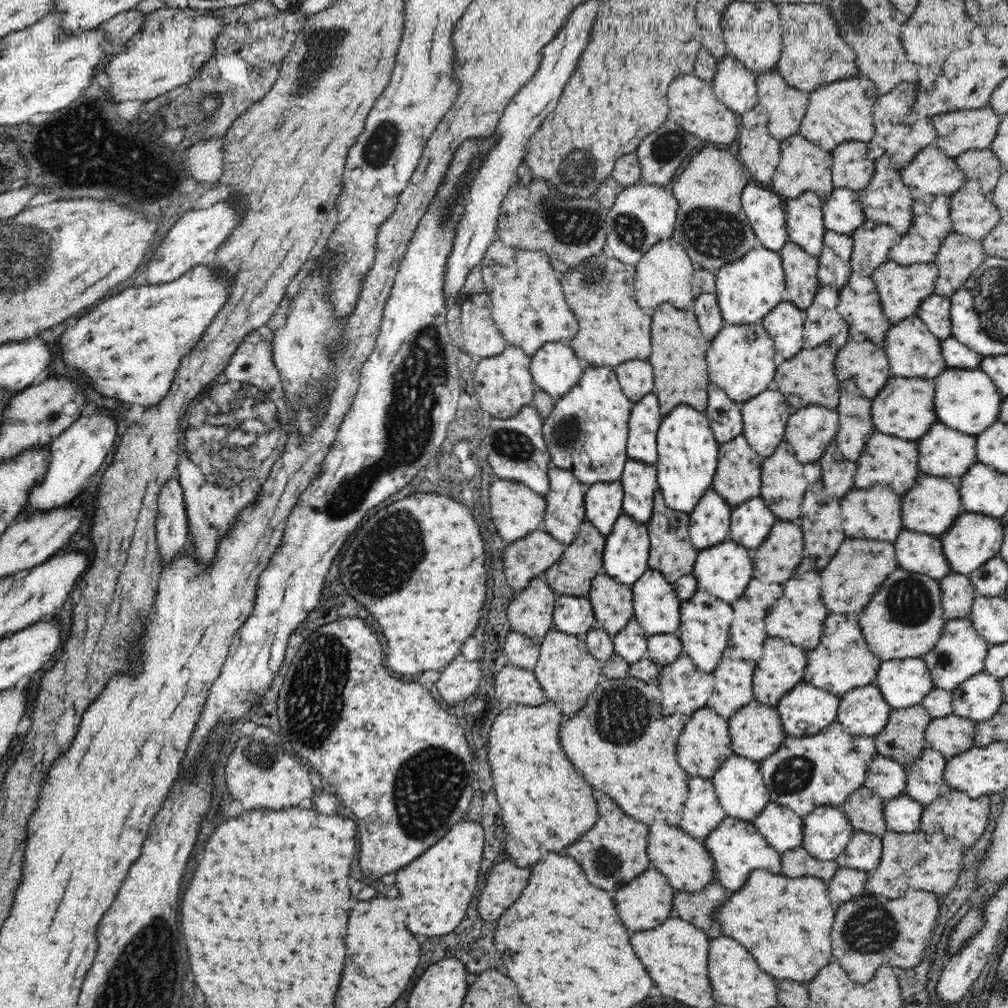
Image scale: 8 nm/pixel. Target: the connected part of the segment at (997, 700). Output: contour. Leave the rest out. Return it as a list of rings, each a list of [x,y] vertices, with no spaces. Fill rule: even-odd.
[[[985,671],[972,675],[970,679],[965,680],[959,686],[960,688],[953,692],[954,700],[952,700],[952,708],[955,715],[970,719],[975,723],[981,723],[991,719],[999,711],[1001,705],[1004,704],[1001,679]]]

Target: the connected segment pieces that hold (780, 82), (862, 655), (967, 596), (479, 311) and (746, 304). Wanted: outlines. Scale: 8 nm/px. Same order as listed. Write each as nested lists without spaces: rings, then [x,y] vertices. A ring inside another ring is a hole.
[[[777,68],[757,74],[756,86],[757,104],[770,112],[767,129],[772,137],[783,141],[798,134],[807,111],[809,93],[788,85]]]
[[[832,612],[825,622],[820,646],[816,647],[816,650],[808,651],[805,682],[840,698],[856,688],[864,688],[872,684],[882,662],[870,651],[858,622],[852,622],[846,616]]]
[[[952,572],[939,583],[944,616],[950,620],[968,619],[974,599],[978,596],[969,577]]]
[[[487,293],[471,294],[471,297],[461,302],[461,337],[464,344],[461,347],[476,360],[490,358],[504,352],[508,343],[500,329],[495,325],[491,310],[493,300]]]
[[[757,246],[742,258],[726,264],[714,272],[716,276],[716,296],[724,324],[762,324],[763,318],[771,313],[780,302],[786,300],[786,277],[783,260],[778,251]]]

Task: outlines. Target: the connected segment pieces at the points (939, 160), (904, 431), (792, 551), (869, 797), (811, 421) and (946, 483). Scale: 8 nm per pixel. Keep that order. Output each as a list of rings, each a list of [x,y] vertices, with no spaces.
[[[931,145],[916,156],[912,164],[902,171],[902,181],[907,187],[919,189],[922,193],[938,193],[951,197],[962,190],[968,182],[965,173],[958,167],[955,158],[948,157],[942,150]]]
[[[890,377],[879,395],[871,399],[872,422],[877,431],[909,441],[928,434],[931,426],[938,422],[934,410],[935,390],[935,379]]]
[[[776,520],[767,539],[754,550],[753,578],[783,585],[804,558],[804,535],[797,522]]]
[[[860,787],[854,791],[841,808],[856,832],[870,833],[878,838],[888,831],[884,818],[884,799],[871,788]]]
[[[814,404],[794,410],[789,416],[785,440],[792,445],[793,453],[802,464],[816,463],[834,442],[839,430],[839,412],[822,404]]]
[[[921,474],[921,476],[917,478],[916,484],[910,489],[910,492],[907,492],[906,496],[902,497],[904,500],[901,506],[902,520],[904,520],[903,526],[914,532],[940,537],[956,522],[956,519],[962,513],[966,512],[962,506],[958,482],[945,478]]]

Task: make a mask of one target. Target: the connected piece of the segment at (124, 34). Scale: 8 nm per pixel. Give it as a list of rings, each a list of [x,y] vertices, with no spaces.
[[[135,8],[112,16],[110,20],[100,23],[99,28],[105,30],[109,44],[124,44],[128,42],[142,27],[148,13]]]

